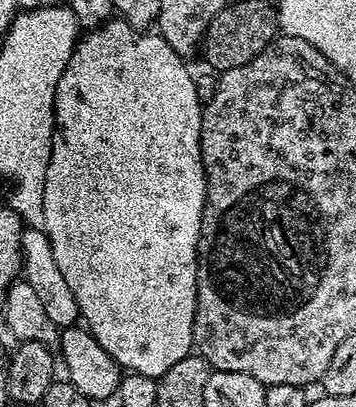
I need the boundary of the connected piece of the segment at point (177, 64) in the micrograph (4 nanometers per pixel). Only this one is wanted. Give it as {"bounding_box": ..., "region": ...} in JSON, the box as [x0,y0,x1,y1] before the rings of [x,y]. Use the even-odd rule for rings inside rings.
{"bounding_box":[42,20,206,379],"region":[[[111,20],[105,22],[102,26],[95,26],[89,32],[83,33],[78,39],[78,46],[72,52],[68,68],[64,72],[64,76],[60,76],[60,84],[56,88],[56,100],[54,101],[54,143],[52,144],[52,152],[50,153],[50,163],[46,169],[46,183],[44,184],[44,208],[42,209],[42,222],[46,231],[46,237],[50,240],[52,248],[52,256],[56,260],[56,264],[62,272],[64,278],[68,280],[68,286],[72,288],[72,292],[76,296],[78,308],[81,317],[86,318],[86,322],[90,325],[88,329],[89,335],[93,341],[98,342],[100,348],[104,348],[104,352],[108,356],[115,359],[118,365],[129,371],[131,375],[140,377],[148,377],[159,379],[164,376],[164,372],[168,372],[168,368],[172,368],[172,364],[180,364],[180,360],[184,360],[192,352],[194,346],[194,313],[198,307],[198,241],[202,235],[202,213],[206,207],[206,173],[202,167],[202,145],[200,144],[200,136],[202,135],[202,112],[204,109],[203,99],[198,99],[198,86],[194,83],[194,78],[190,75],[187,59],[180,57],[173,48],[168,44],[168,40],[164,40],[161,34],[157,32],[139,32],[135,27],[131,26],[125,20]]]}

